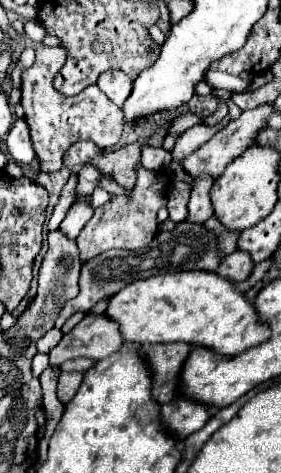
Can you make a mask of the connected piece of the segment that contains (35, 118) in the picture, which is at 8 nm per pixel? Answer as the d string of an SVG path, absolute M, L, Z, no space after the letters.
M36 44L36 60L34 64L24 72L22 76L22 106L26 112L26 122L30 126L30 136L32 136L32 146L36 152L36 160L40 164L42 172L58 172L62 168L62 156L64 152L78 140L90 140L94 142L98 148L108 150L114 148L122 136L124 124L122 124L122 108L112 104L98 86L90 86L86 90L82 90L80 94L68 98L62 96L54 86L52 80L59 72L66 61L66 50L63 47L47 46L46 44Z

